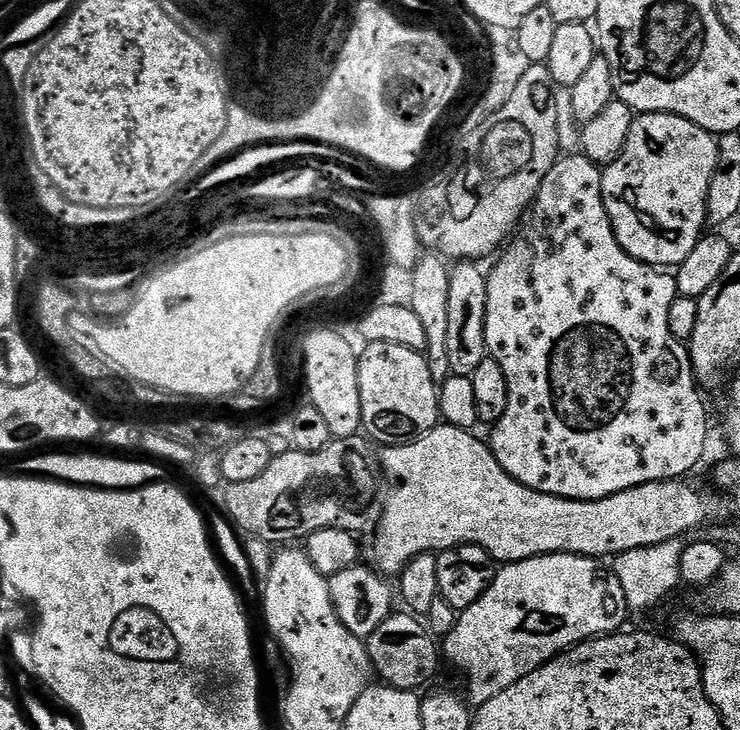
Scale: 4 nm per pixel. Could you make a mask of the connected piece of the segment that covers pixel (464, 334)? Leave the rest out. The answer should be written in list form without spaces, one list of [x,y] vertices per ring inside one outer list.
[[[460,262],[450,271],[450,326],[446,329],[446,354],[450,358],[452,375],[472,376],[475,367],[488,356],[486,346],[486,294],[488,277],[476,262]]]

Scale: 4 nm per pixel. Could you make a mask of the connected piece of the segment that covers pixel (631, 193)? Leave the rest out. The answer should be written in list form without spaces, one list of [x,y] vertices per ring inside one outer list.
[[[645,112],[633,119],[622,154],[603,169],[602,194],[614,234],[635,260],[661,270],[672,270],[690,258],[690,250],[698,246],[708,224],[706,198],[718,162],[716,141],[713,133],[669,112]]]

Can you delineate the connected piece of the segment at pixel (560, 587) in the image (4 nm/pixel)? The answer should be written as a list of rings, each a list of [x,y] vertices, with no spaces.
[[[553,552],[551,556],[535,556],[529,560],[514,560],[505,563],[503,567],[497,571],[496,576],[490,582],[490,586],[485,590],[484,596],[478,598],[478,602],[474,602],[474,606],[463,609],[457,615],[456,624],[452,628],[451,636],[445,636],[442,640],[442,656],[445,661],[448,660],[464,675],[464,684],[468,687],[468,696],[466,700],[469,705],[479,706],[490,702],[490,698],[494,698],[498,694],[502,694],[502,690],[506,690],[510,686],[514,686],[514,682],[518,682],[522,678],[526,678],[526,674],[534,674],[534,670],[538,670],[548,660],[553,660],[555,656],[562,652],[567,652],[573,648],[575,644],[581,644],[584,640],[591,640],[597,636],[606,636],[615,634],[625,627],[624,619],[630,616],[630,609],[626,602],[626,594],[622,594],[622,586],[618,582],[618,578],[608,569],[603,568],[599,559],[590,556],[578,556],[571,552]]]

